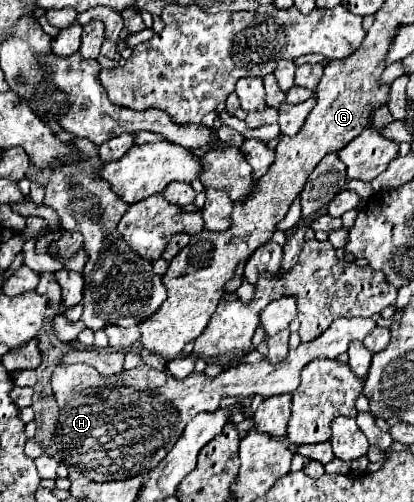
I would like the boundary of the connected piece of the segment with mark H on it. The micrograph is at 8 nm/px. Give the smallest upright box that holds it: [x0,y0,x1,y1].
[39,317,377,481]

